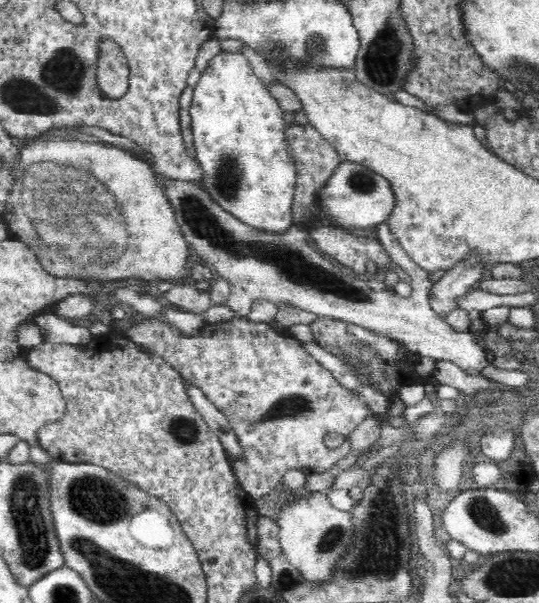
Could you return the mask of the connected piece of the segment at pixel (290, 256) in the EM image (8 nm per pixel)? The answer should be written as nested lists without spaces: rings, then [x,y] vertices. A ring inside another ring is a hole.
[[[161,180],[165,185],[164,195],[174,211],[176,222],[187,242],[191,243],[194,255],[210,266],[216,277],[225,278],[231,284],[231,295],[223,306],[235,311],[239,318],[246,319],[255,300],[271,303],[289,303],[311,314],[332,318],[339,322],[364,327],[392,341],[403,343],[410,353],[433,357],[437,361],[451,361],[469,375],[479,375],[492,364],[494,354],[486,348],[482,336],[471,331],[457,332],[431,308],[429,291],[436,283],[431,273],[417,265],[398,239],[390,232],[386,222],[377,226],[377,239],[382,243],[396,267],[411,283],[409,297],[375,291],[365,281],[349,277],[343,270],[331,264],[319,254],[309,240],[308,232],[294,223],[283,234],[255,230],[239,221],[223,209],[205,191],[200,183],[183,180]]]

